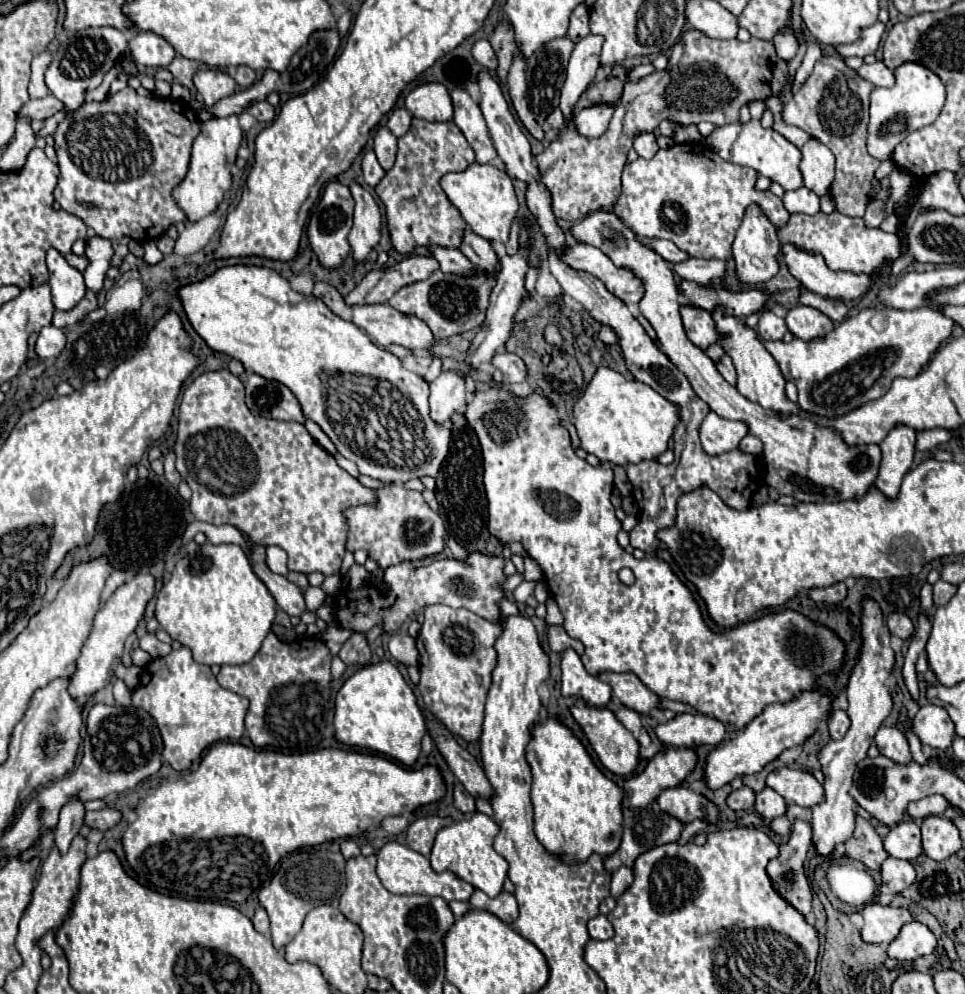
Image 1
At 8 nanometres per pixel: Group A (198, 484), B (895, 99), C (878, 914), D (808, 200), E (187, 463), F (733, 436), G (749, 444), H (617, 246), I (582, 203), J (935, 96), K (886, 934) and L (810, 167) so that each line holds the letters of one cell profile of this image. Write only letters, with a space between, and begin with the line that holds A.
A E
B J
C K
D
F
G
H
I
L

